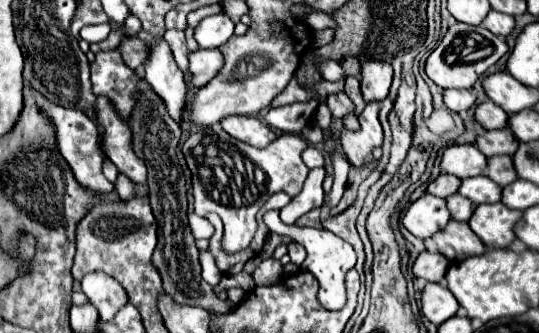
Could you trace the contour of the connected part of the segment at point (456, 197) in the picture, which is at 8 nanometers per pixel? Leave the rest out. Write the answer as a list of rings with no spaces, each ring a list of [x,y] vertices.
[[[451,194],[445,198],[447,202],[447,208],[451,212],[451,218],[453,220],[461,220],[461,222],[467,222],[469,216],[473,214],[473,202],[463,198],[461,194]]]

